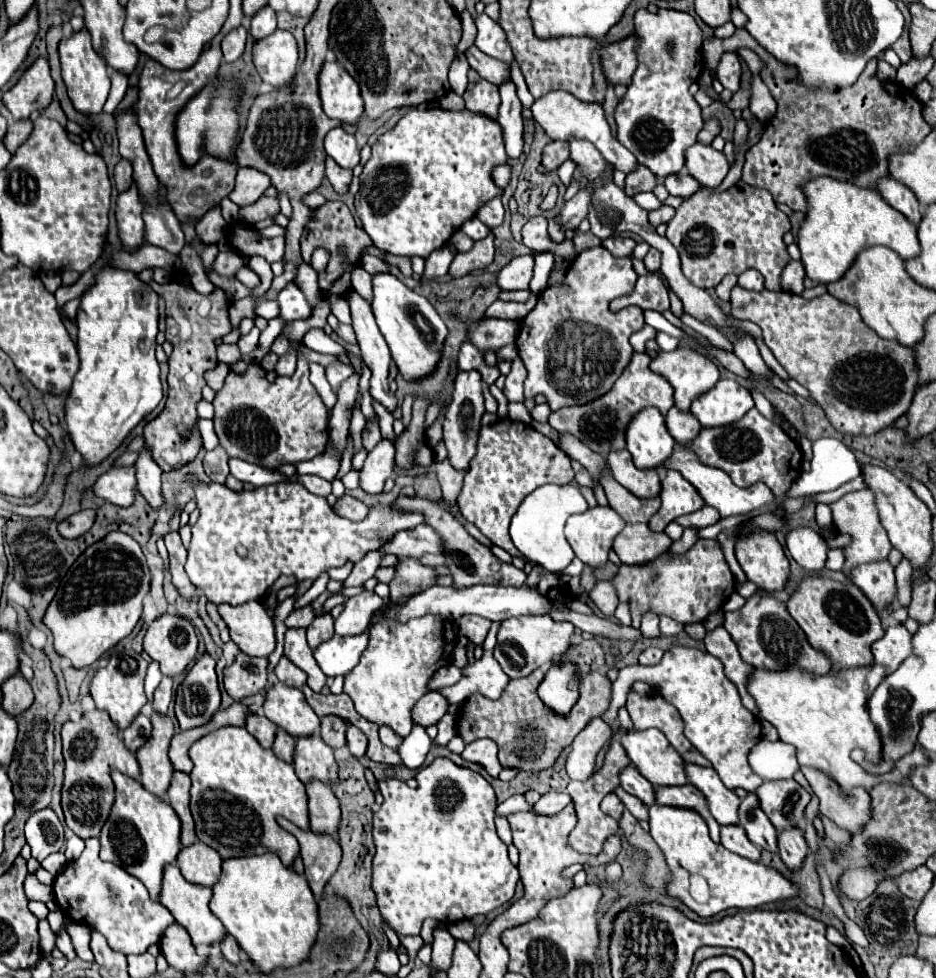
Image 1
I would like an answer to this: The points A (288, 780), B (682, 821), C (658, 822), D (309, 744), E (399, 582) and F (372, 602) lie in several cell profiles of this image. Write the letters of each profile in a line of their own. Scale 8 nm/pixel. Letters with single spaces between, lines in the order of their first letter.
A
B C
D
E
F

